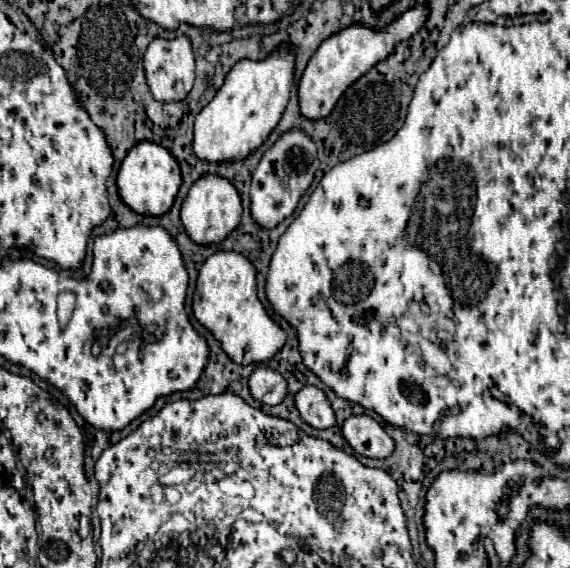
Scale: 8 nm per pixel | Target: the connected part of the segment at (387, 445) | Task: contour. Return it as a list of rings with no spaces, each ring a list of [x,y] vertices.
[[[368,414],[350,416],[342,424],[342,436],[356,454],[366,458],[388,458],[394,450],[394,440]]]

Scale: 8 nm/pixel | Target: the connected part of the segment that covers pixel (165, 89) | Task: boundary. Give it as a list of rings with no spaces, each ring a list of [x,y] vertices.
[[[180,36],[176,40],[154,38],[144,54],[146,84],[154,100],[158,102],[180,102],[188,96],[194,84],[194,54],[188,38]]]

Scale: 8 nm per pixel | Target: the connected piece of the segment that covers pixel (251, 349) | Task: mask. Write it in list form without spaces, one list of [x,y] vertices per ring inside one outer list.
[[[216,252],[200,268],[192,300],[196,320],[220,342],[236,364],[260,364],[270,360],[286,342],[286,332],[270,320],[256,298],[256,270],[236,252]]]

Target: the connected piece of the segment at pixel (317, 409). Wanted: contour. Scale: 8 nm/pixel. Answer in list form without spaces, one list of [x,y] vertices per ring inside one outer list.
[[[304,386],[294,396],[294,406],[300,412],[300,418],[312,428],[332,428],[336,424],[334,410],[330,408],[326,394],[314,386]]]

